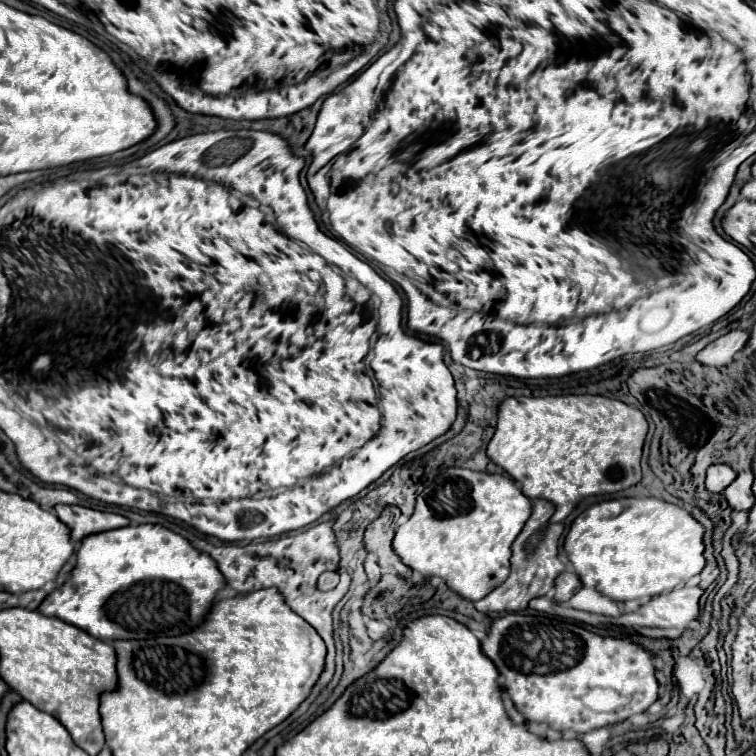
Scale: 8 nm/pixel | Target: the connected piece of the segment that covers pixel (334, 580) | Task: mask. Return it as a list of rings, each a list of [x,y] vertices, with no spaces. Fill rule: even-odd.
[[[324,572],[318,578],[318,590],[332,590],[338,584],[338,572]]]

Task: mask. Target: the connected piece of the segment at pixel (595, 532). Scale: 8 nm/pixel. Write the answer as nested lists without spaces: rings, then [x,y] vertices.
[[[616,498],[592,504],[576,518],[564,538],[564,550],[584,586],[598,590],[602,596],[626,602],[632,598],[658,596],[662,592],[674,590],[676,586],[684,586],[692,576],[700,574],[706,566],[702,556],[702,536],[702,524],[676,504],[654,498]]]

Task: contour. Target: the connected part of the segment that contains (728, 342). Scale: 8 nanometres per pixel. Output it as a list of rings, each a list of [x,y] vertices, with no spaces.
[[[732,330],[726,336],[720,336],[718,340],[710,342],[706,348],[702,348],[694,360],[702,366],[714,366],[714,368],[728,366],[732,362],[732,356],[738,350],[742,350],[746,340],[748,340],[748,332]]]

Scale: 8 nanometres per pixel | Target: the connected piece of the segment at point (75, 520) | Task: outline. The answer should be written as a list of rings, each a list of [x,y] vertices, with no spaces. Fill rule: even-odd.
[[[62,504],[62,506],[56,506],[54,510],[56,510],[56,516],[70,528],[73,545],[75,542],[82,542],[90,534],[98,534],[98,532],[106,532],[106,530],[114,530],[114,528],[122,528],[130,524],[126,516],[100,512],[100,510],[92,510],[84,506]]]

